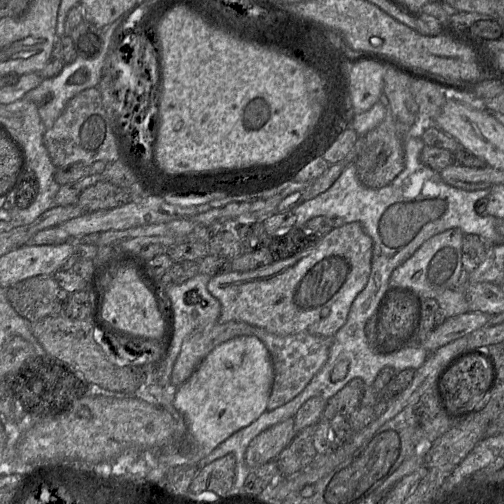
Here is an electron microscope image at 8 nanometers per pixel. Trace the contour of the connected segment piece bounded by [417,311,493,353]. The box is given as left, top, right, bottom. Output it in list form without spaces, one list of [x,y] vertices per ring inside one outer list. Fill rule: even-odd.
[[[469,311],[445,318],[426,338],[419,339],[417,345],[433,353],[442,346],[481,328],[492,316],[482,311]]]

